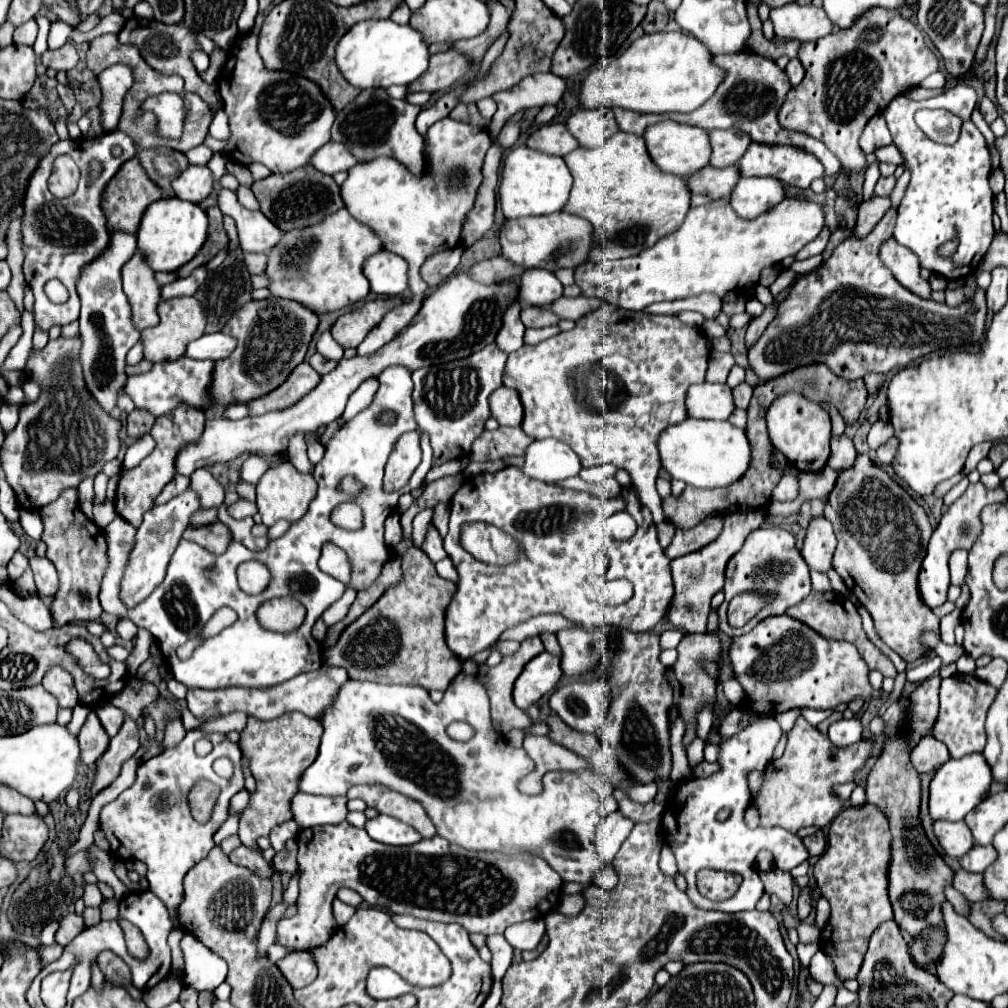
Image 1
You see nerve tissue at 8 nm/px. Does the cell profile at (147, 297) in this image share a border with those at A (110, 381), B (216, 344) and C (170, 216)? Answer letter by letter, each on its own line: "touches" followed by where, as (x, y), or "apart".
A: touches (126, 295)
B: apart
C: touches (145, 260)

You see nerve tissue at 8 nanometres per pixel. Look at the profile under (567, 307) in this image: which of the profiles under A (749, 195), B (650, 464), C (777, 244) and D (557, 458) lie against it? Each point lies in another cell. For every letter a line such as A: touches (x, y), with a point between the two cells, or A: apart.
A: apart
B: touches (588, 311)
C: touches (594, 297)
D: apart

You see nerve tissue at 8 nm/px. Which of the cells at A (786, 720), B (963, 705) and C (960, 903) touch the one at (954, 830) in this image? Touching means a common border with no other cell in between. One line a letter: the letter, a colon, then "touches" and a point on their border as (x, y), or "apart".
A: apart
B: apart
C: apart

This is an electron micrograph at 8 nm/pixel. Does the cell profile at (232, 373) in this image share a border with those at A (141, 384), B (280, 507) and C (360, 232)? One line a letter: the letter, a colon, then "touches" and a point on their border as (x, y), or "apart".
A: touches (209, 384)
B: apart
C: touches (296, 302)

